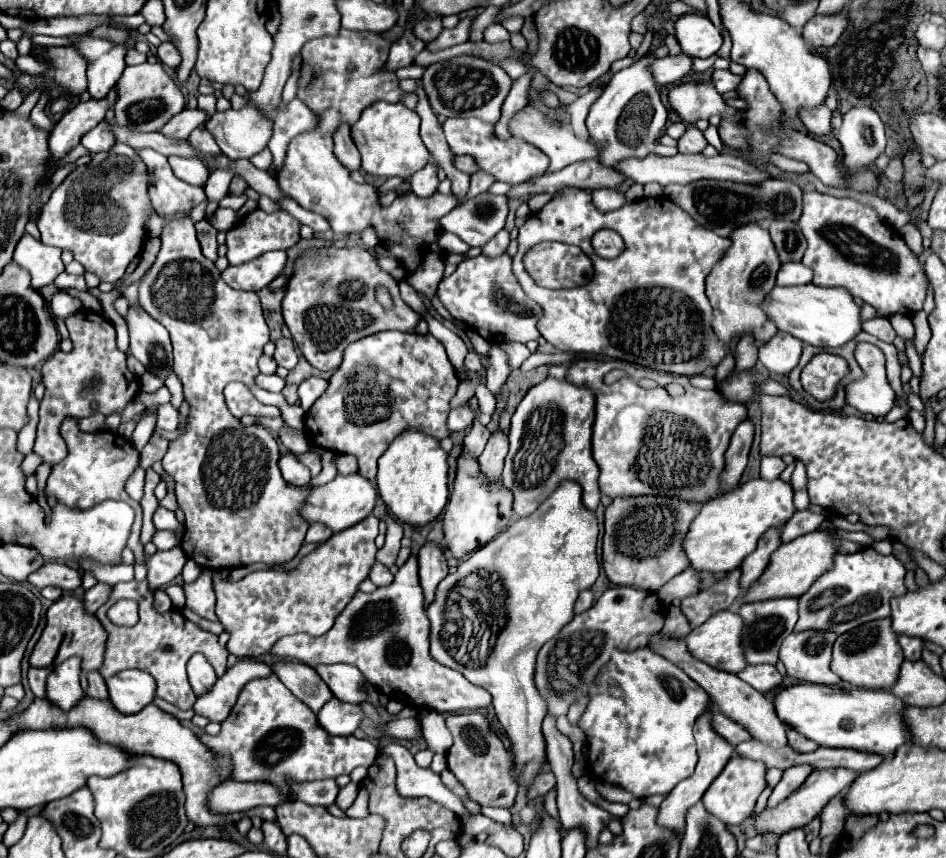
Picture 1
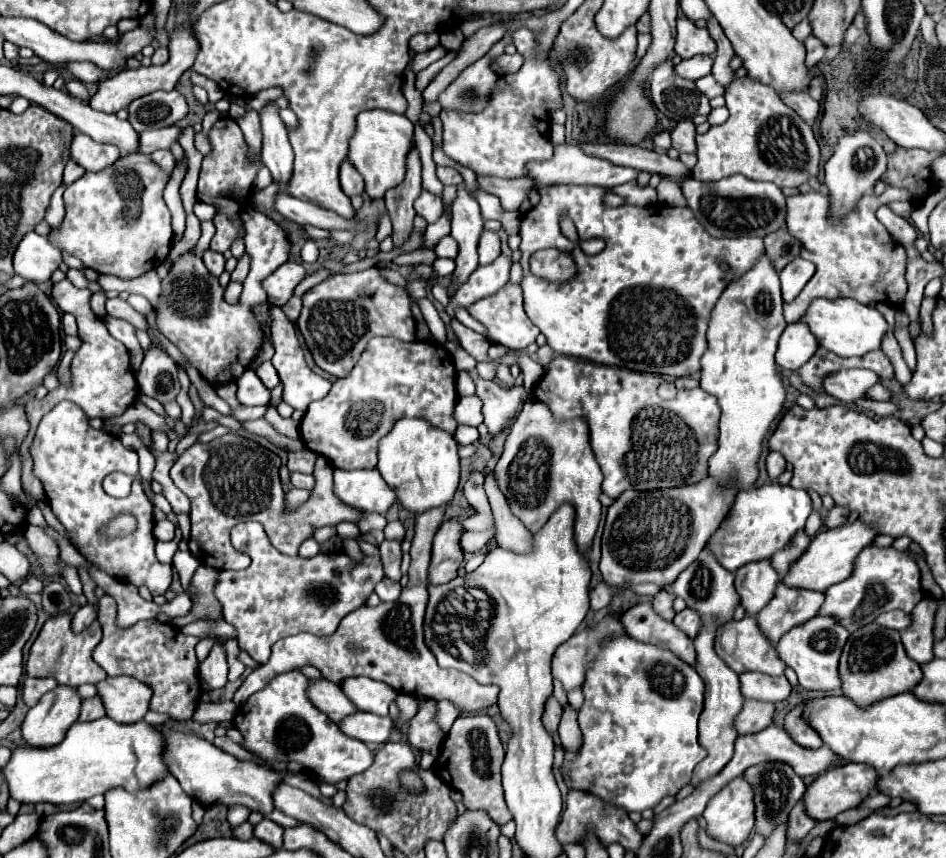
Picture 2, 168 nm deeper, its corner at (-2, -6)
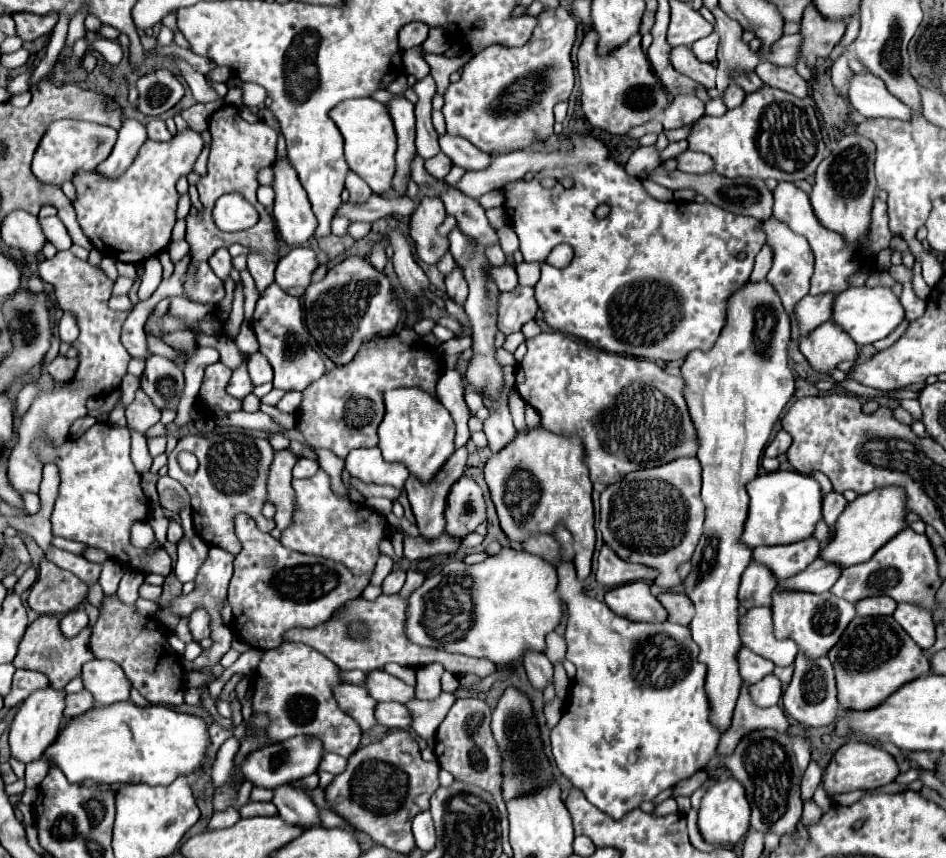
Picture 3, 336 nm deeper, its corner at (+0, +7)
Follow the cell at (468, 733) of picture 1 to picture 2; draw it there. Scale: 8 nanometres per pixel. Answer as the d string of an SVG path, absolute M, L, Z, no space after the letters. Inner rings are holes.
M462 714L452 724L440 756L436 758L436 774L448 782L454 790L462 792L464 806L468 810L486 810L496 824L512 820L512 812L506 806L504 790L500 782L500 766L504 762L504 746L498 738L496 724L486 714Z

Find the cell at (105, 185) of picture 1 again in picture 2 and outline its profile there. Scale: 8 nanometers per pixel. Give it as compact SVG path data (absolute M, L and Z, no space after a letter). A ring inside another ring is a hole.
M128 154L118 158L112 166L100 172L86 172L82 178L78 178L66 188L64 220L58 228L50 228L48 240L52 242L52 246L78 258L86 268L92 268L98 274L136 278L152 268L158 268L166 260L172 240L170 212L162 200L166 182L168 182L168 174L144 154Z

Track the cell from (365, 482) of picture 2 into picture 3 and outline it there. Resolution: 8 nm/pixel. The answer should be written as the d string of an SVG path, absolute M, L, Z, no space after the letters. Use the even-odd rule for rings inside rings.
M378 447L354 449L346 457L346 471L364 483L392 485L398 489L404 487L404 481L410 475L404 465L384 461Z

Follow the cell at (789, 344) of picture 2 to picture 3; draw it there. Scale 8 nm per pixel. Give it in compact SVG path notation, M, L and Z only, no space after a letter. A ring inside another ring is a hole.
M820 293L820 295L806 295L796 305L796 317L802 331L802 337L822 325L824 321L830 321L832 317L832 305L834 305L834 293Z

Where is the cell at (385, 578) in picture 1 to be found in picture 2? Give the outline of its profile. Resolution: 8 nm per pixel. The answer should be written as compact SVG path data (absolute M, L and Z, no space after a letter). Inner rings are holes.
M384 578L382 582L376 584L376 590L374 592L380 596L380 600L392 602L392 600L396 600L400 596L400 590L402 590L402 586L398 582L394 582L390 578Z

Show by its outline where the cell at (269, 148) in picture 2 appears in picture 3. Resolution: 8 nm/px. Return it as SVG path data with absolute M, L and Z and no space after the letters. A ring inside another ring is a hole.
M288 159L274 165L274 225L278 229L278 237L294 247L306 243L316 231L316 217L312 213L310 201L306 197L304 187L300 185L296 171L290 167Z

